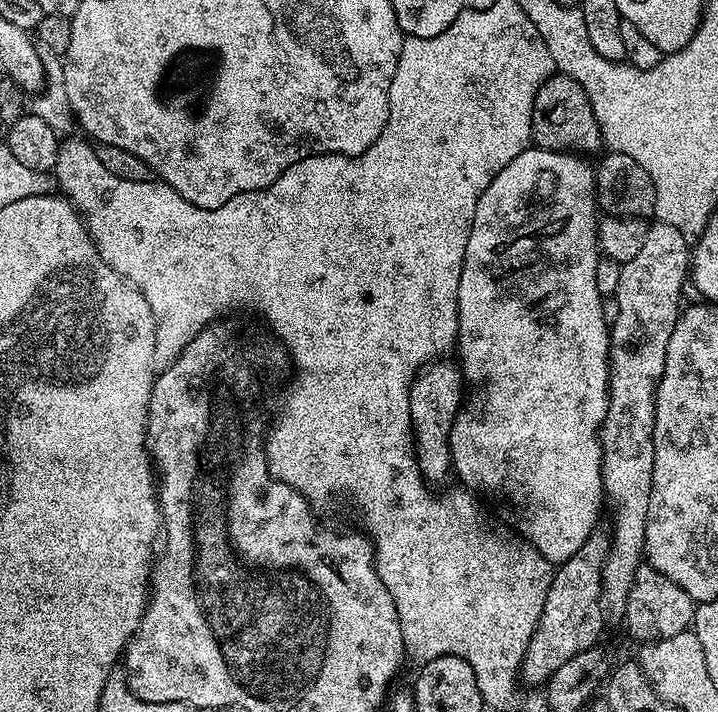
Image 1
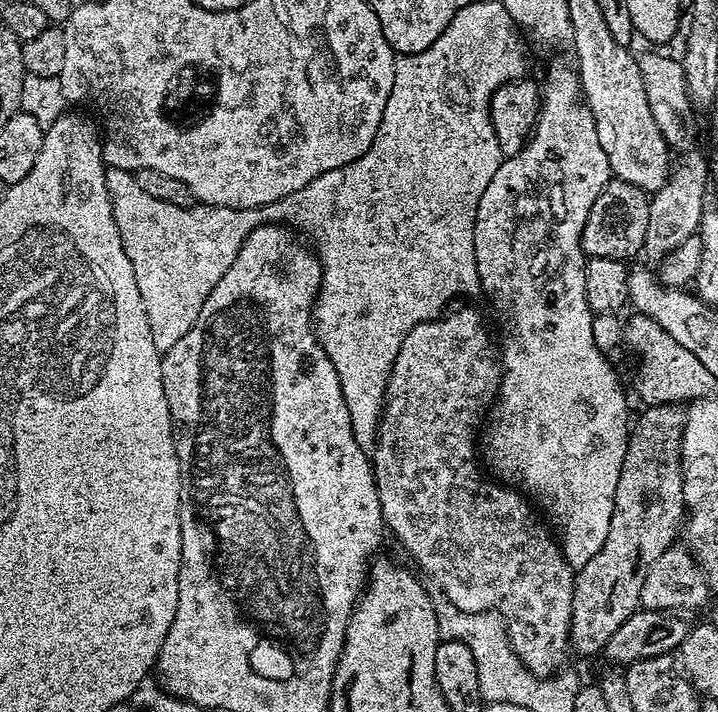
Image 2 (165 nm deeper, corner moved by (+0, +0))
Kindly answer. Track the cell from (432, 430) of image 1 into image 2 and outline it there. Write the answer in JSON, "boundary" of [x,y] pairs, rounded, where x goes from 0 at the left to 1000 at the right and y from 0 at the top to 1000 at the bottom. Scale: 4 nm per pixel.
{"boundary":[[[646,433],[642,438],[628,438],[609,448],[588,452],[571,462],[563,471],[563,479],[554,492],[554,503],[549,503],[549,514],[540,527],[535,549],[535,573],[529,577],[529,597],[524,601],[524,622],[515,635],[535,739],[542,749],[547,747],[552,751],[553,761],[574,779],[575,789],[586,798],[584,802],[592,810],[596,808],[613,824],[611,836],[635,851],[641,860],[692,860],[702,874],[702,883],[708,888],[708,900],[716,919],[724,926],[724,931],[741,948],[762,952],[779,940],[774,937],[784,930],[786,914],[790,917],[794,910],[791,885],[797,872],[799,799],[780,777],[780,765],[772,757],[770,749],[759,740],[753,726],[744,718],[742,709],[726,692],[695,677],[687,677],[684,673],[674,674],[675,664],[666,650],[666,603],[678,586],[691,560],[691,552],[696,549],[699,521],[696,503],[687,473],[685,478],[680,473],[680,466],[674,462],[674,455],[660,434]]]}

